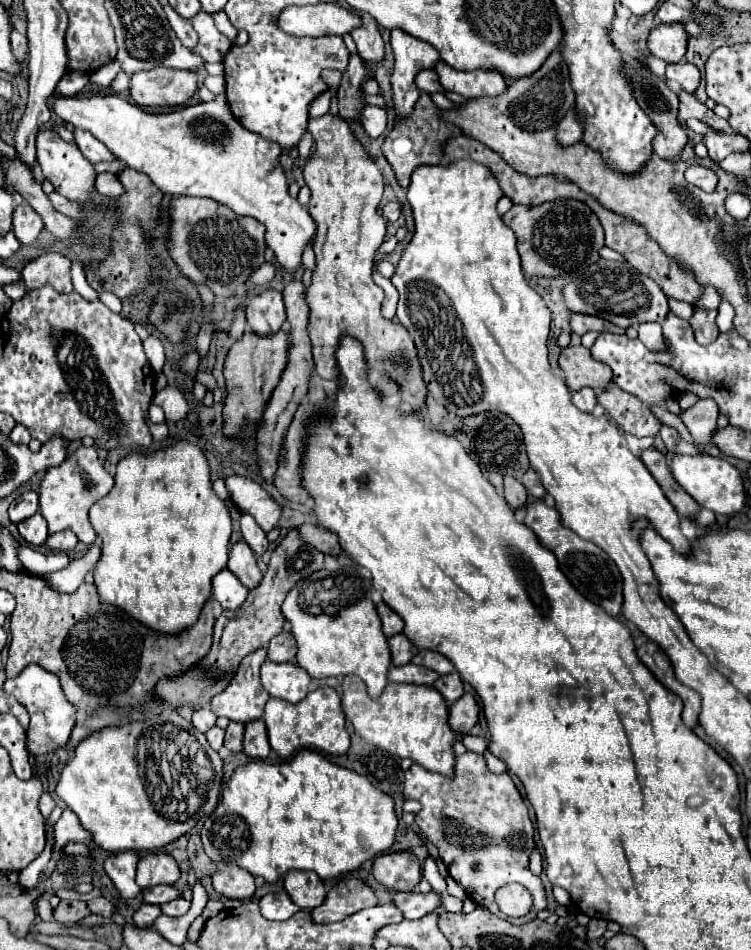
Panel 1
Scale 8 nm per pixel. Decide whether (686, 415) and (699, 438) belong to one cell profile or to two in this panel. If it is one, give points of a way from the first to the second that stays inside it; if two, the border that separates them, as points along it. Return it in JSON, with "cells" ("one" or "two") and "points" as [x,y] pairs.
{"cells":"one","points":[[693,427]]}

